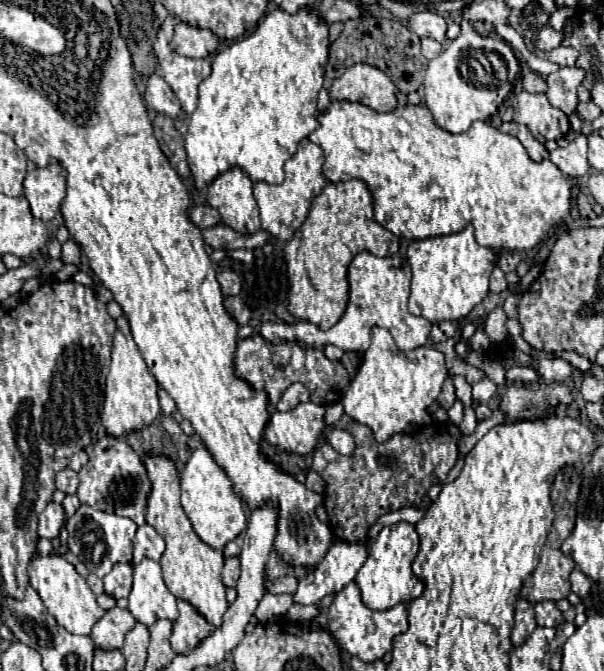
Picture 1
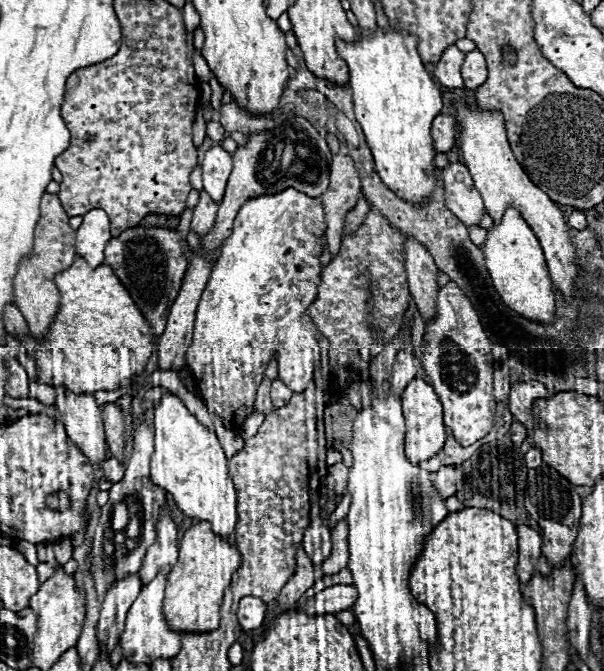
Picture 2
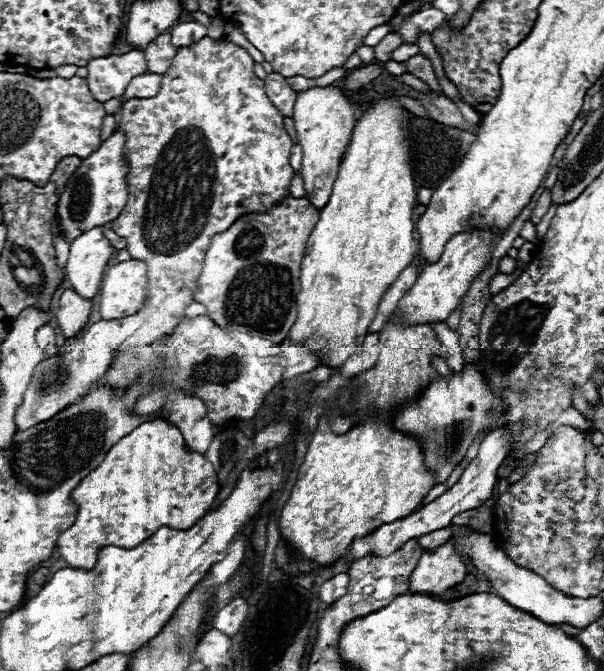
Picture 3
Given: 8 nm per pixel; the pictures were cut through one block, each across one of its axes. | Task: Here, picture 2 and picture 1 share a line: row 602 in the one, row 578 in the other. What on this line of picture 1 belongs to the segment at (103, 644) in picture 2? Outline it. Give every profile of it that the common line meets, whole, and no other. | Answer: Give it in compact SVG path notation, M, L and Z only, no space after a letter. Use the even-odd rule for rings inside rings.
M116 564L104 576L104 592L118 598L126 598L132 590L132 566L130 564Z

